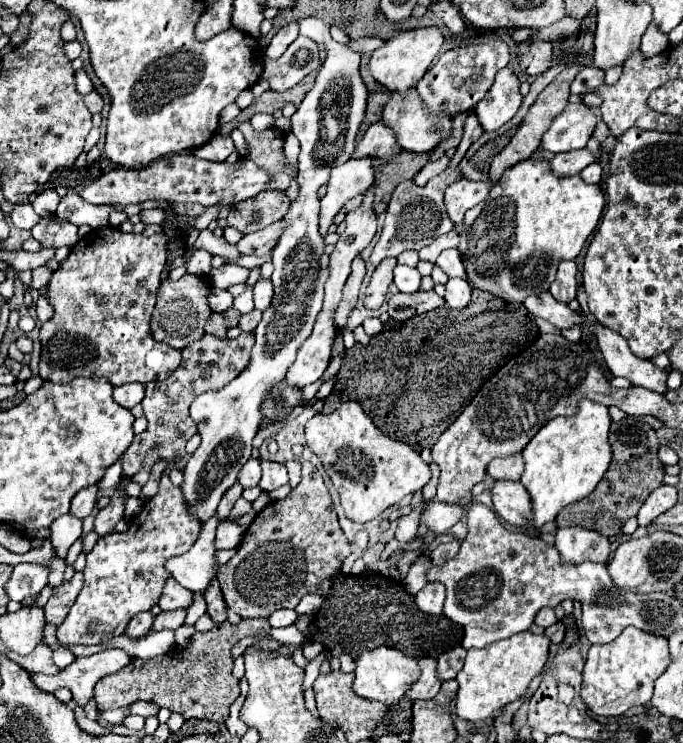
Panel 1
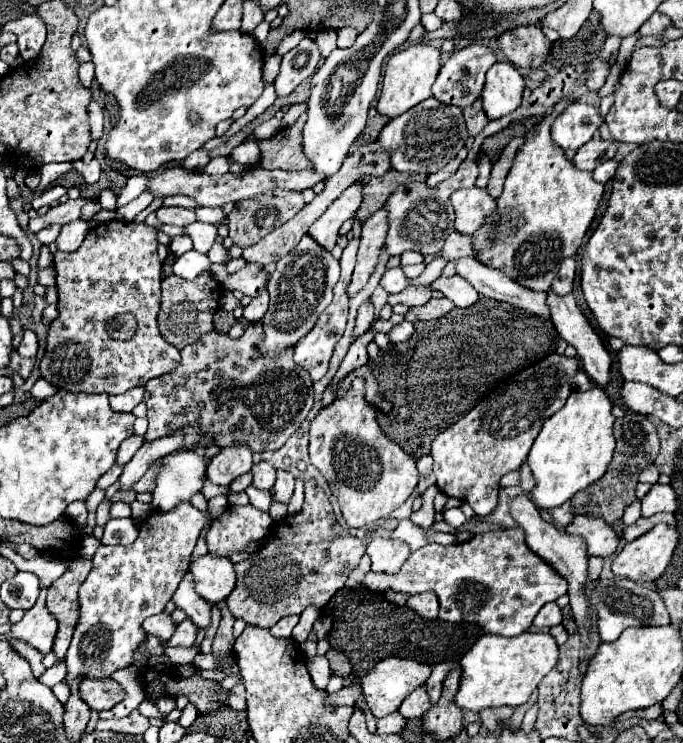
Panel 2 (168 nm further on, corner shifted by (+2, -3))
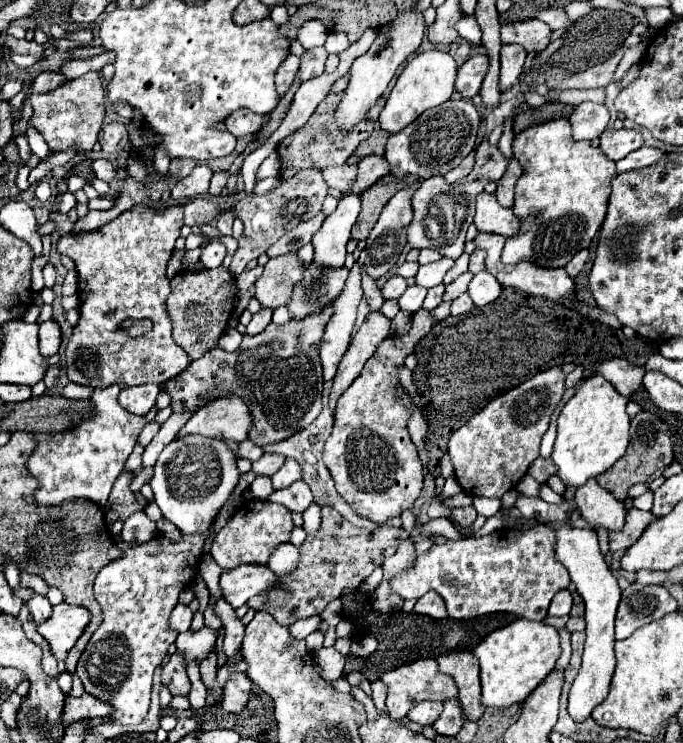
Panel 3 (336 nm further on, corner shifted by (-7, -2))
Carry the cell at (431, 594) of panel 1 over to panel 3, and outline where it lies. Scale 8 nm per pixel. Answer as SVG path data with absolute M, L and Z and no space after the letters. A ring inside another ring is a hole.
M435 591L425 593L425 595L417 601L415 611L421 613L421 615L429 615L429 617L433 617L433 619L445 619L445 617L447 617L445 601L443 601L441 595L437 595Z

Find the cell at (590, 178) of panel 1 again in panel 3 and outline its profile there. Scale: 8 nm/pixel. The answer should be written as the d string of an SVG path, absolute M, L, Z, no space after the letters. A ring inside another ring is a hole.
M641 147L641 149L629 153L627 157L623 157L621 161L617 161L617 173L623 173L623 171L631 171L631 169L641 169L641 167L653 165L653 163L657 163L661 157L665 157L663 151L653 149L653 147Z

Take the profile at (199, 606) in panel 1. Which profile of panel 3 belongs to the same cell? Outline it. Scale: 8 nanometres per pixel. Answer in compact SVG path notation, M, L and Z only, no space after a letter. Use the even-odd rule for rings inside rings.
M181 653L171 655L169 663L163 667L161 677L163 685L167 685L173 695L187 695L191 689L191 681L185 673L185 657L181 657Z

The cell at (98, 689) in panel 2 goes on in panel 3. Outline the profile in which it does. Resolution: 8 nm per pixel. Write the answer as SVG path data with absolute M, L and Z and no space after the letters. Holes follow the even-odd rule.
M89 693L81 697L67 697L65 699L65 725L73 723L75 719L89 719L89 717L107 717L113 707Z

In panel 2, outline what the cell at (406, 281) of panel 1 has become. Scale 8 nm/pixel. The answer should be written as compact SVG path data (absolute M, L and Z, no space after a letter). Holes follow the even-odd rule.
M392 268L392 270L386 270L386 274L384 274L382 280L380 280L380 286L382 286L388 294L402 292L402 290L408 286L408 278L404 276L402 268Z

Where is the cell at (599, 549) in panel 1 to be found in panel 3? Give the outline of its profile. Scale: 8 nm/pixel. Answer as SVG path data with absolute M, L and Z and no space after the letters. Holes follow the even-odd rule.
M595 479L575 491L575 503L581 517L593 529L603 527L607 531L621 531L625 525L625 505L613 499L613 495L609 495L605 489L597 487Z

